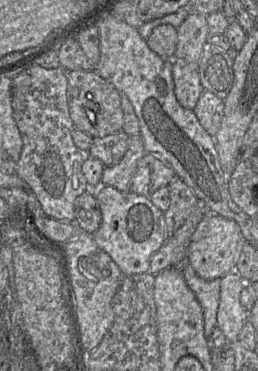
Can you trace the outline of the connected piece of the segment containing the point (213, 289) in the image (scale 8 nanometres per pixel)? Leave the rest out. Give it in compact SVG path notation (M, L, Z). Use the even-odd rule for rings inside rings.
M188 262L182 264L182 273L186 284L201 305L204 317L204 335L208 340L214 328L217 327L216 316L220 299L221 278L202 279Z

